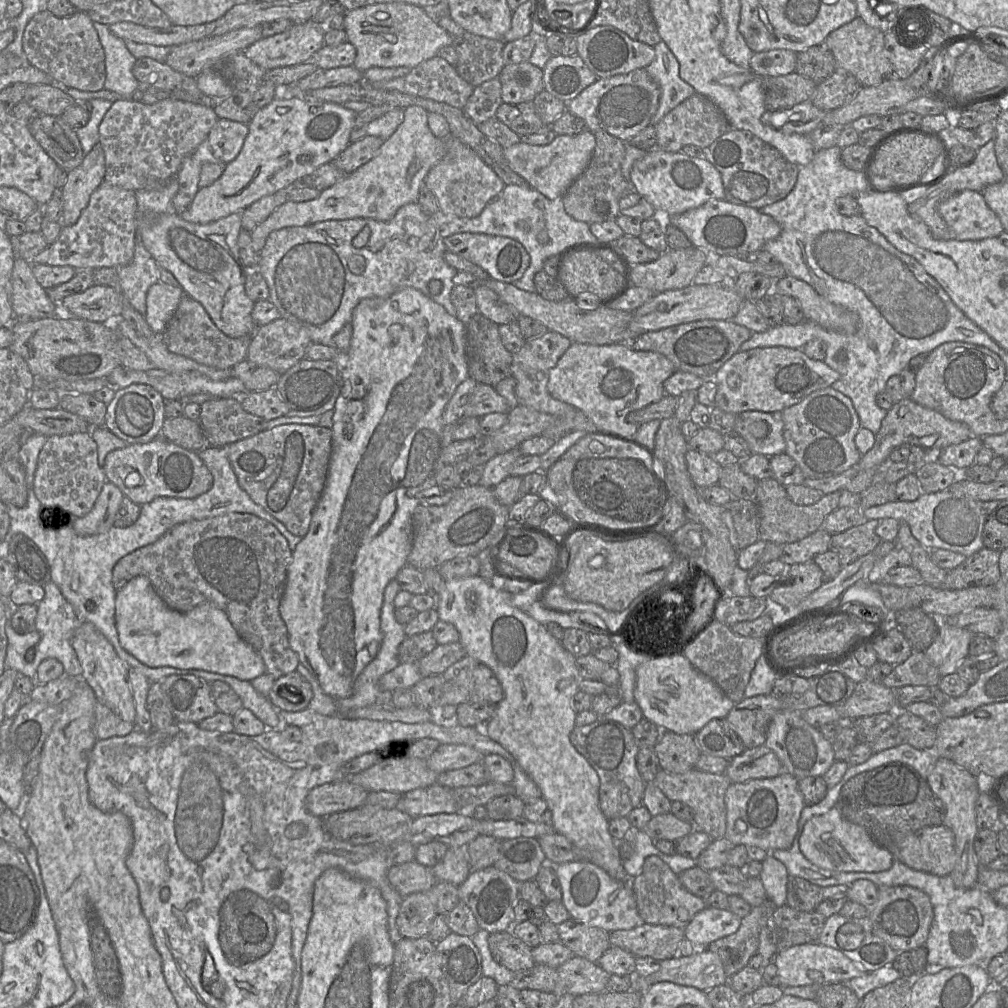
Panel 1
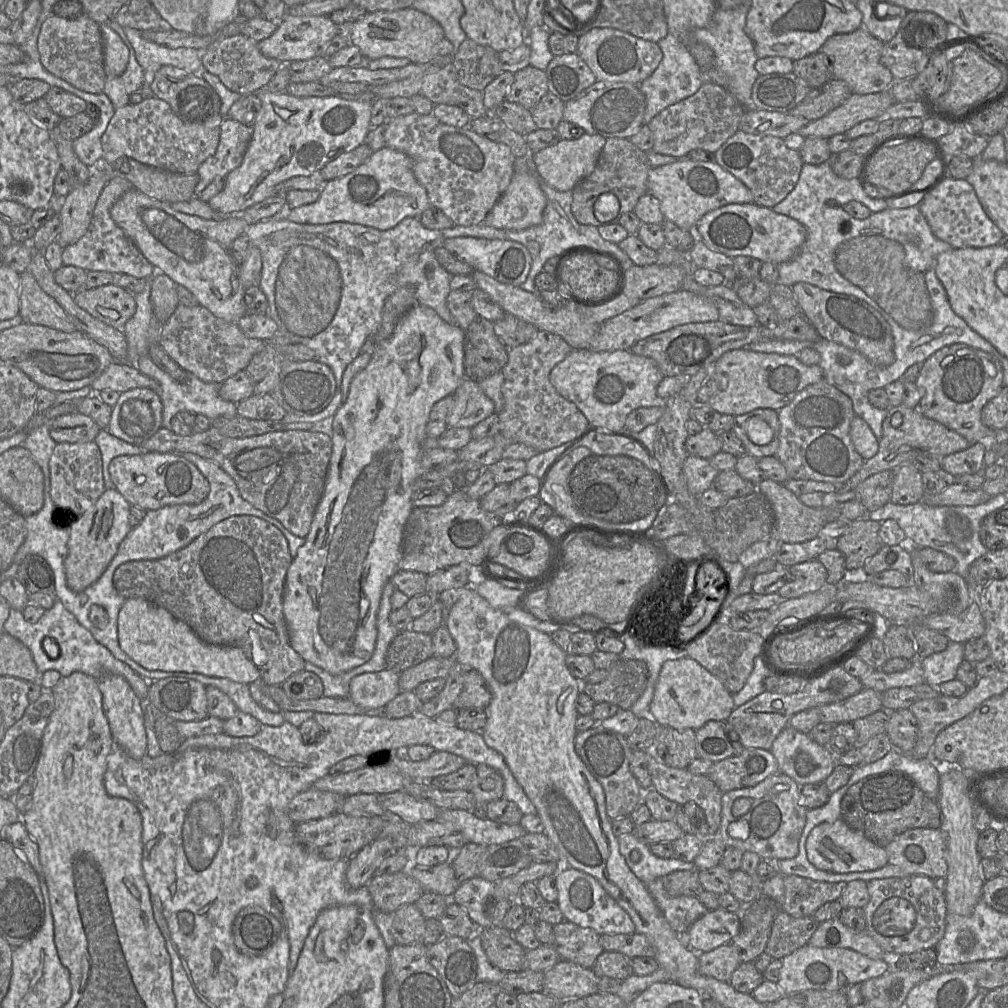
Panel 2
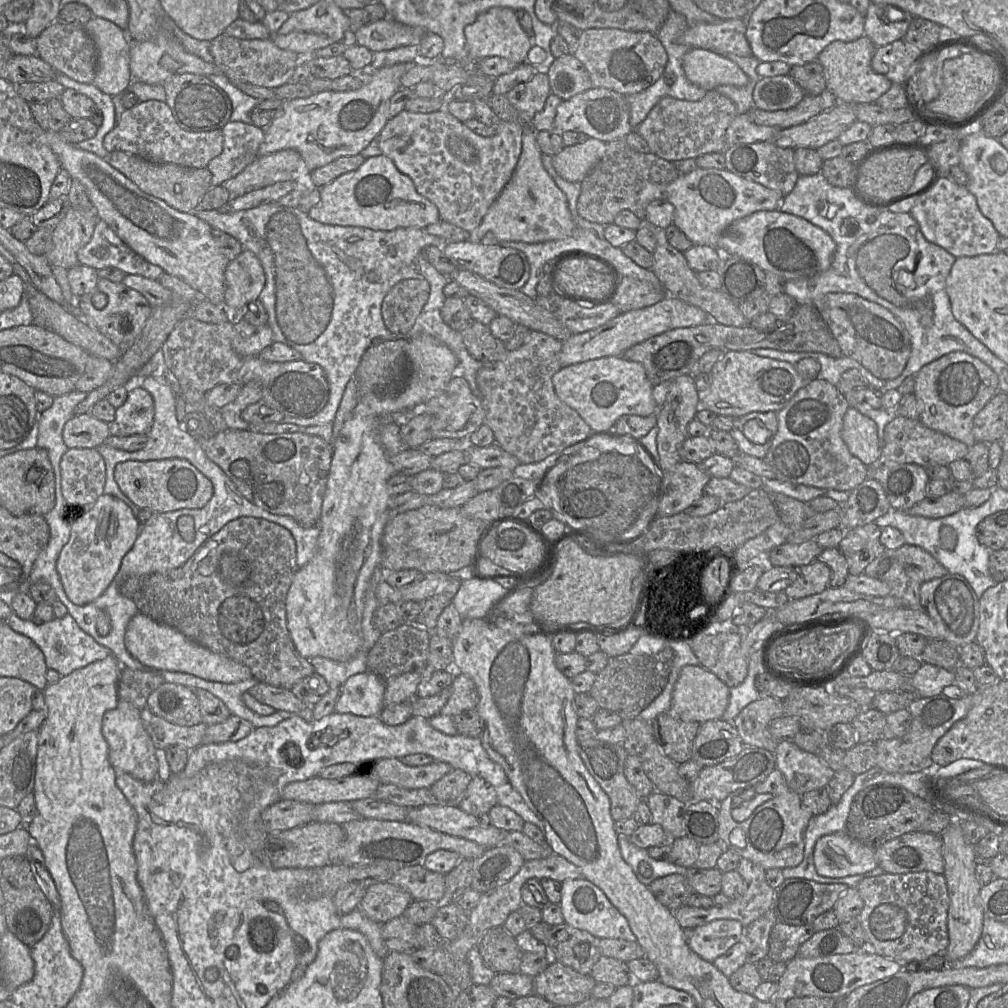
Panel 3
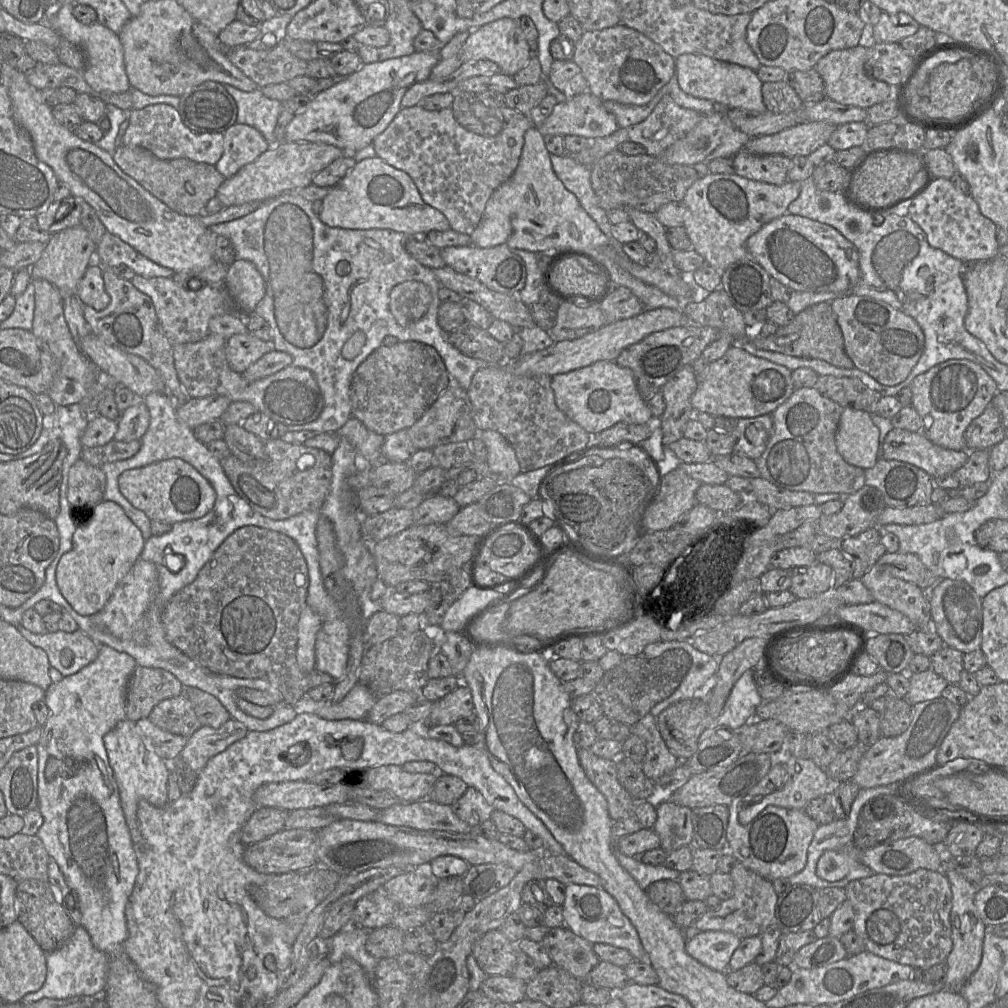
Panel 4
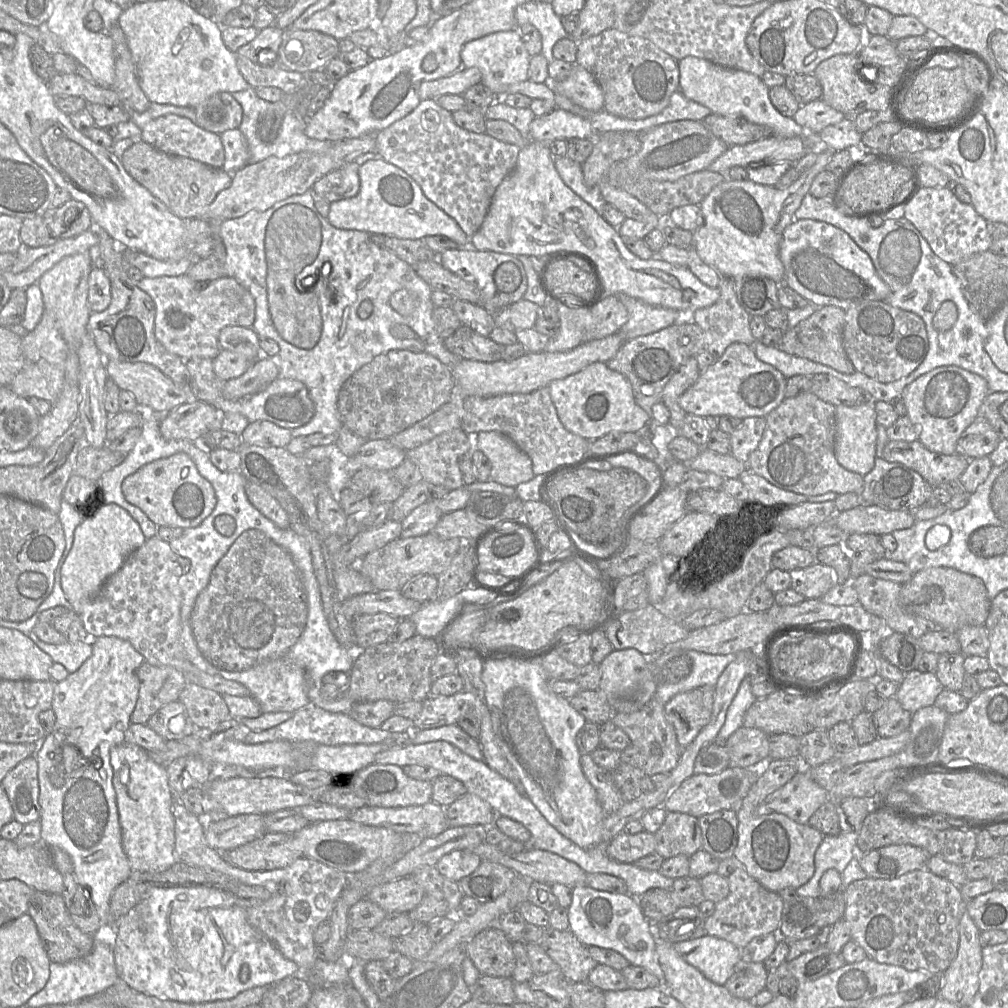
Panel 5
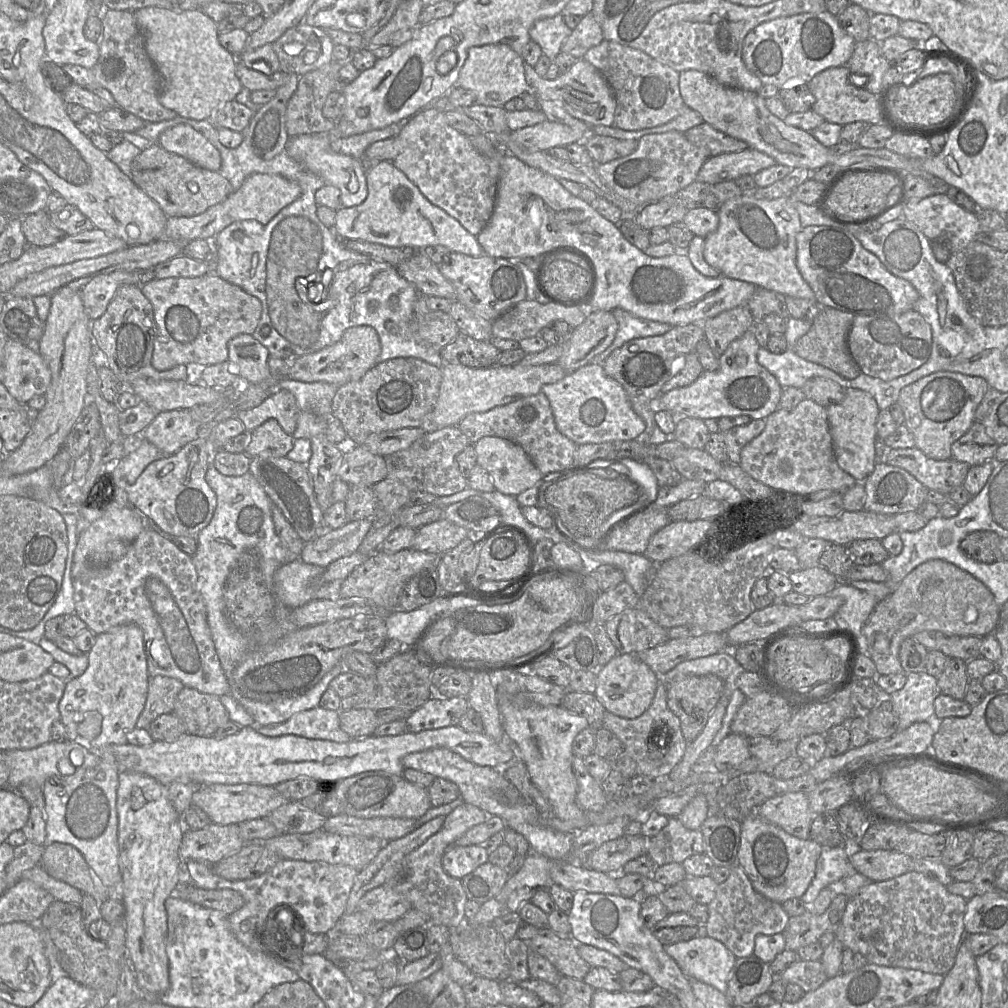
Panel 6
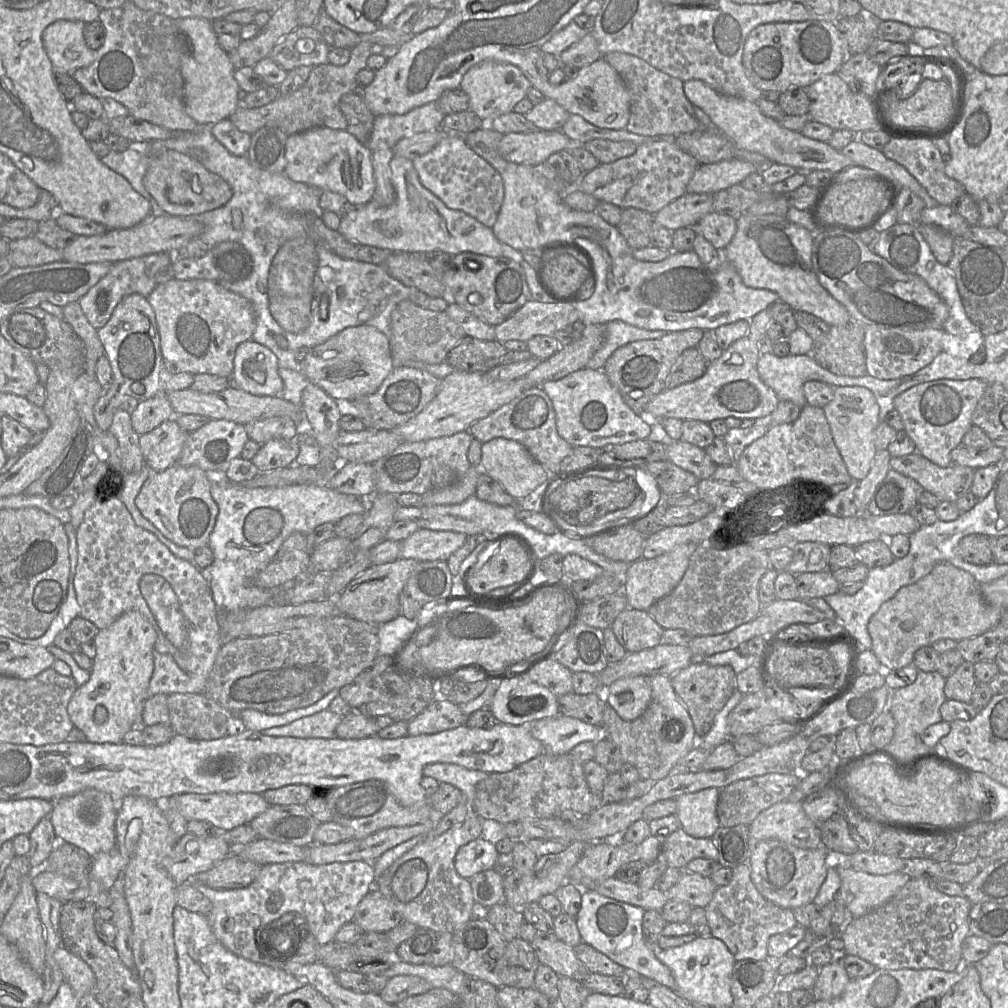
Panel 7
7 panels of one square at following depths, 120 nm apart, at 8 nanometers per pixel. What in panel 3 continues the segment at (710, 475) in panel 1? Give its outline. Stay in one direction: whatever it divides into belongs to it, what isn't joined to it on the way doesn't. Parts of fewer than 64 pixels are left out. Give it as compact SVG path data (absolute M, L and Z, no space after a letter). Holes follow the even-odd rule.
M681 461L671 471L663 472L657 517L684 512L704 495L710 476L693 462Z

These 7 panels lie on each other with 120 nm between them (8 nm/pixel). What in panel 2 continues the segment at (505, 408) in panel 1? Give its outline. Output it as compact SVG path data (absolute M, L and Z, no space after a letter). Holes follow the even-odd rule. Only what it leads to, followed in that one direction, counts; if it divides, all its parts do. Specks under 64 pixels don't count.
M464 378L452 394L452 406L446 418L447 427L472 428L493 413L494 404L478 382Z

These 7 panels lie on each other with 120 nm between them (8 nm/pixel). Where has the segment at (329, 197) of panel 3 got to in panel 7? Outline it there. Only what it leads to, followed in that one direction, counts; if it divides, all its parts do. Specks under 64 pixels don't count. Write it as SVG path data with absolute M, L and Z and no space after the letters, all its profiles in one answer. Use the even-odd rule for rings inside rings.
M394 156L390 162L395 201L387 207L373 202L358 206L341 217L338 231L348 240L392 252L442 251L450 255L472 252L489 257L518 255L517 250L499 242L491 228L484 226L464 212L449 209L436 195L421 183L413 161Z

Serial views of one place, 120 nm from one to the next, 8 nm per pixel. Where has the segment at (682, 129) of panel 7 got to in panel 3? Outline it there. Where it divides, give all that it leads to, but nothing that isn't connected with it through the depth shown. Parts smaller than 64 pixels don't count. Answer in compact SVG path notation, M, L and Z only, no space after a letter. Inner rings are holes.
M616 28L582 31L573 55L585 66L593 87L606 88L628 96L647 89L663 74L668 56L655 34Z

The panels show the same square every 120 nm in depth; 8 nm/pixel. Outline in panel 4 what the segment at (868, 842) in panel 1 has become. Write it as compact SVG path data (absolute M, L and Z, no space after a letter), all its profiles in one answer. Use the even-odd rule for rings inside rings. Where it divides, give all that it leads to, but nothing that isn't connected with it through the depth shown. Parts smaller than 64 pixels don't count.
M852 840L852 845L850 848L846 848L844 850L827 850L825 851L819 858L816 866L816 872L817 876L822 878L823 880L829 881L829 882L834 882L843 879L853 868L857 866L857 864L860 862L860 853L864 851L858 851L853 845L853 840Z

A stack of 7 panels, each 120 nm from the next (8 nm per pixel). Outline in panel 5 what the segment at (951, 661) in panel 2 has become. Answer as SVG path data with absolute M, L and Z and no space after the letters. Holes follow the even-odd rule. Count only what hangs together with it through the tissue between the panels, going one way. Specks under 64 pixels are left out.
M912 670L905 673L895 698L911 714L934 705L937 696L944 690L935 673Z

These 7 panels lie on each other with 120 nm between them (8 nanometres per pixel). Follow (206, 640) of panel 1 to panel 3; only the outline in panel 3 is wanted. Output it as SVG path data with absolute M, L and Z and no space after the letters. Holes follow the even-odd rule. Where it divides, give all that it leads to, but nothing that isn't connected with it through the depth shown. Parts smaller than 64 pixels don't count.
M142 613L136 614L129 621L124 644L133 658L153 669L187 673L204 680L221 683L236 683L253 677L247 666L205 648L176 629Z

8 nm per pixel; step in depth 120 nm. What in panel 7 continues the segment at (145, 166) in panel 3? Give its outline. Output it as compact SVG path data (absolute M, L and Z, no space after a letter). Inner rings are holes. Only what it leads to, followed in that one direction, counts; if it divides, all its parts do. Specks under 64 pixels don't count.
M168 149L150 157L143 185L159 207L171 216L202 214L224 206L233 196L232 187L201 163L176 150Z

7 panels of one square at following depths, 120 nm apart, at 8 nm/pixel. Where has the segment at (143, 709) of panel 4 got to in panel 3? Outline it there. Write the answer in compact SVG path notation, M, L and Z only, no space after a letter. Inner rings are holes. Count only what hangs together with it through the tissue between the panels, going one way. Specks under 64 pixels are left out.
M123 667L118 681L119 699L142 710L147 707L149 695L165 681L154 672Z

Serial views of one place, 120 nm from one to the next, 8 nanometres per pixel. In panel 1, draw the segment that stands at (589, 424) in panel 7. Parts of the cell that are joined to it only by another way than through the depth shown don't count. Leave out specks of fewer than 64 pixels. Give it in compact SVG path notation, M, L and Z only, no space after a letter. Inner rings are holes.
M572 342L549 371L547 390L554 399L581 410L590 419L593 427L625 436L635 436L640 425L627 421L627 415L658 402L666 395L664 381L675 371L672 362L664 355L653 351L635 350L629 343L592 345Z

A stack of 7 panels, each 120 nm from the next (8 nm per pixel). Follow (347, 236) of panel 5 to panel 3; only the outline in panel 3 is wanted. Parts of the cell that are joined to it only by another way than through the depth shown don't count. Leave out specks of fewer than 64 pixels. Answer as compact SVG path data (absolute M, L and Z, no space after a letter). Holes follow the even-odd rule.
M278 202L237 212L225 209L197 209L194 214L209 224L218 234L229 234L235 237L241 243L243 250L252 251L256 255L266 279L258 299L267 312L267 323L272 329L274 342L281 342L292 347L302 355L303 360L318 364L325 372L329 384L329 398L324 408L310 418L285 416L284 423L308 427L334 422L346 386L355 375L364 353L373 346L373 340L376 338L388 341L398 338L410 339L423 334L433 336L454 353L458 362L458 372L467 381L472 393L479 397L476 374L484 364L491 363L482 363L474 359L468 353L460 331L450 328L442 320L441 308L446 299L443 288L451 278L441 274L423 257L425 247L444 245L445 242L439 237L415 227L372 230L357 226L323 224L311 219L297 207L282 206ZM407 279L426 279L430 284L430 295L411 330L404 336L398 336L387 329L381 307L392 287Z

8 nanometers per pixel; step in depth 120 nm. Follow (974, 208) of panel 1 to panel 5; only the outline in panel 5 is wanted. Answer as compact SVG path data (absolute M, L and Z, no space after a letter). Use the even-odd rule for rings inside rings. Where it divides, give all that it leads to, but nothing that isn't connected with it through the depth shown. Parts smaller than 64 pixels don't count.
M948 187L921 188L905 206L904 218L916 227L932 251L950 265L989 250L993 241L987 230L987 221L976 212L972 204L961 202Z

